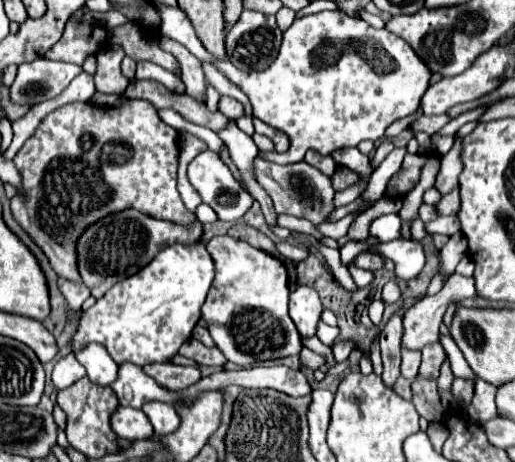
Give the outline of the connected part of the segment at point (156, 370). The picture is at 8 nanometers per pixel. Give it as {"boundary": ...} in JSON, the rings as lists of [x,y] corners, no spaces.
{"boundary":[[[150,363],[142,367],[144,373],[148,373],[160,387],[168,391],[182,391],[196,381],[200,381],[200,371],[196,367],[180,367],[172,363]]]}

